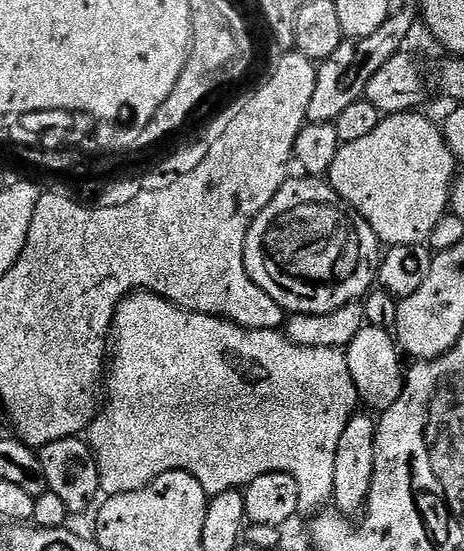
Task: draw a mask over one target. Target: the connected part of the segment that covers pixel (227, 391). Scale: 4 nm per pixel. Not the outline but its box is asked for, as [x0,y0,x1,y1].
[86,290,358,518]

